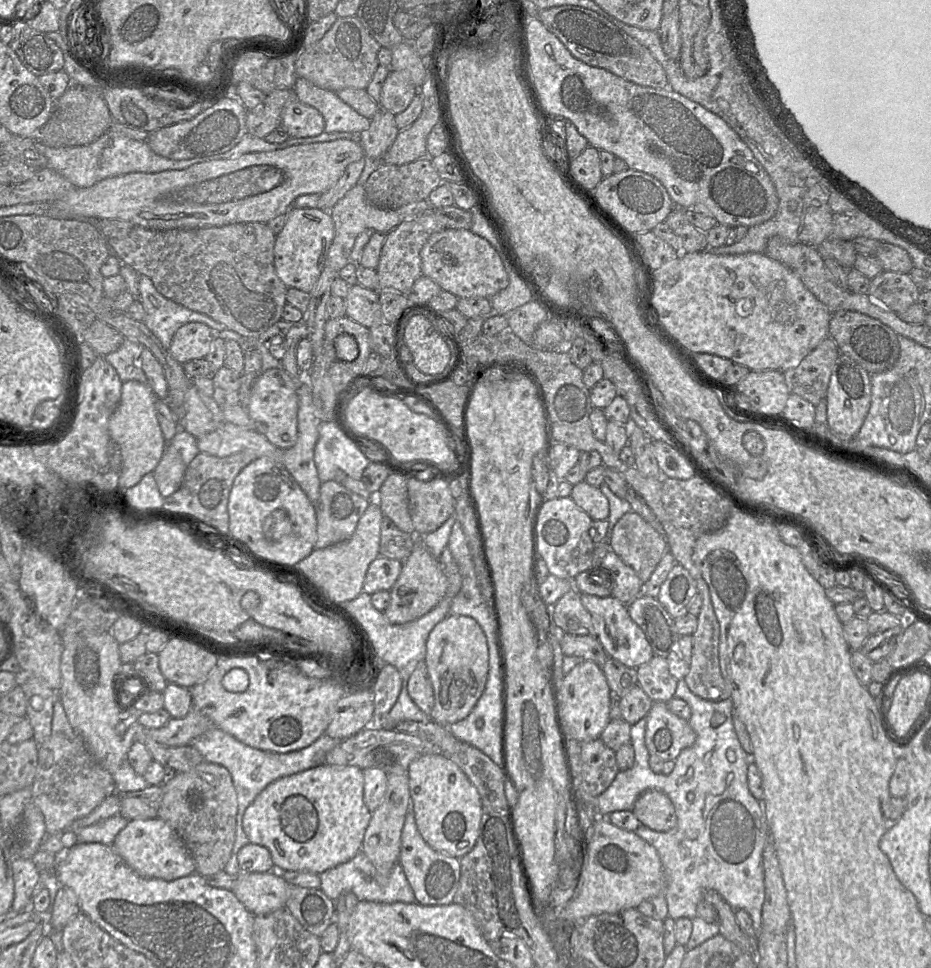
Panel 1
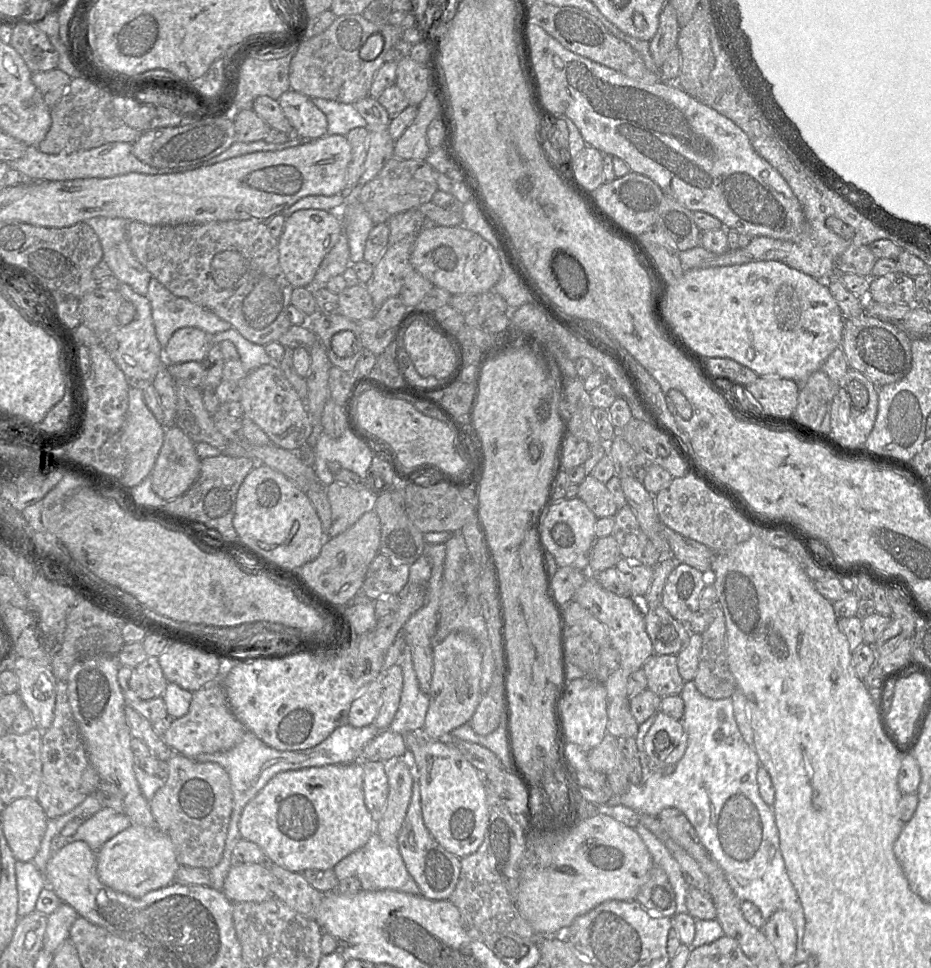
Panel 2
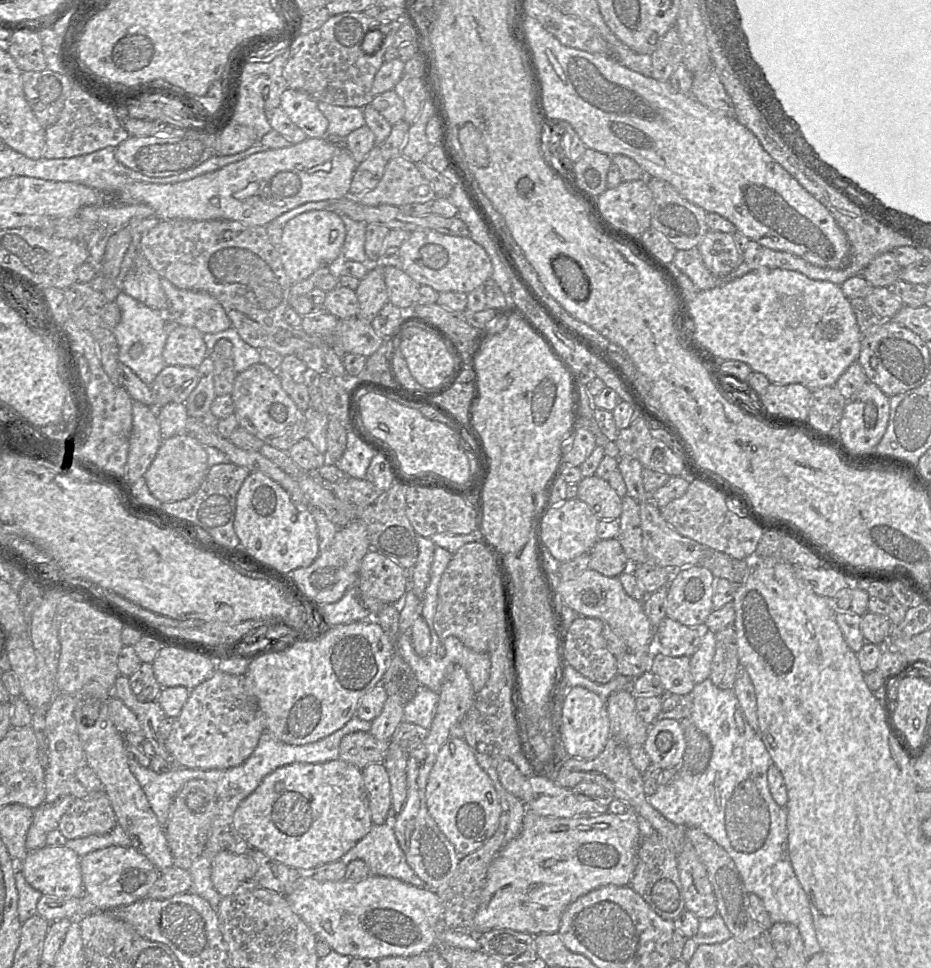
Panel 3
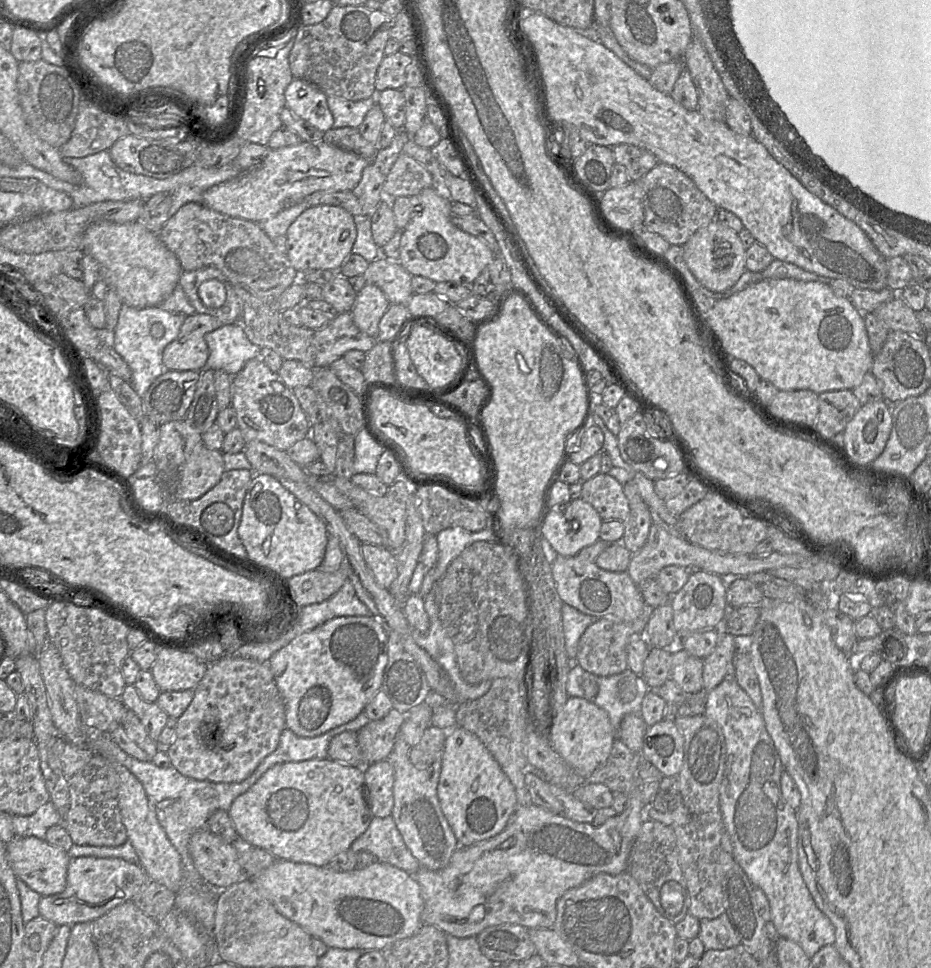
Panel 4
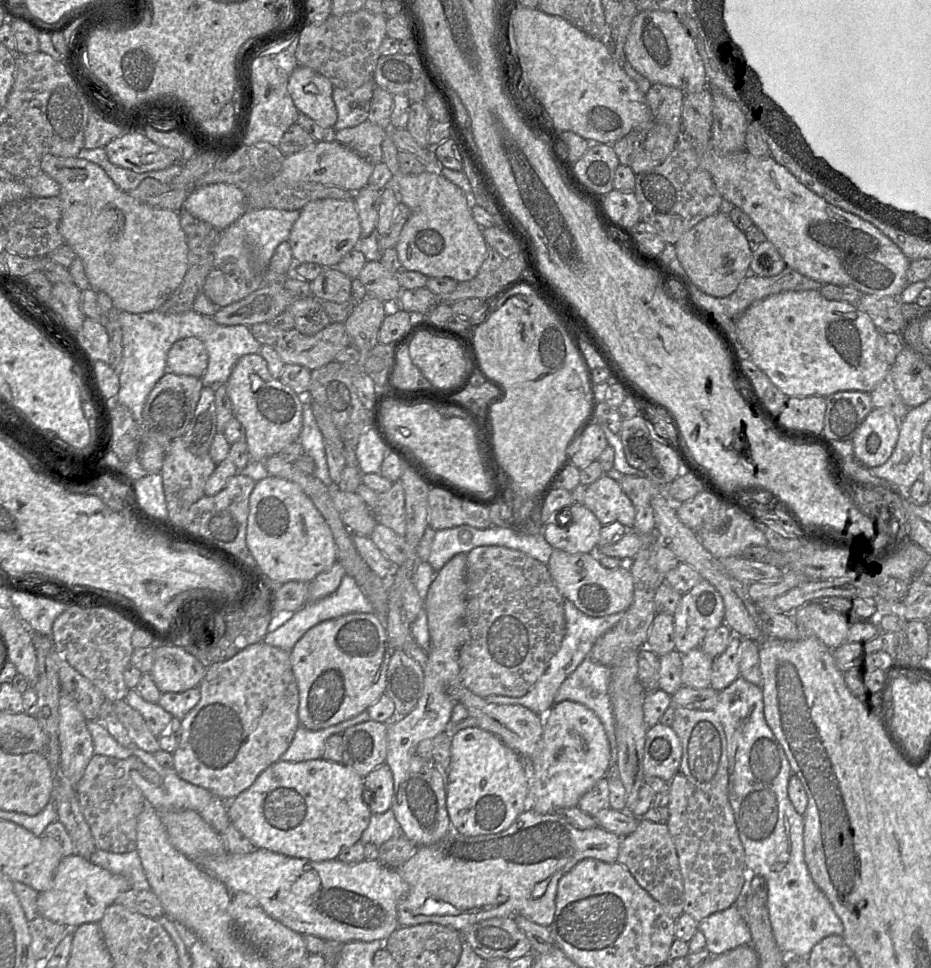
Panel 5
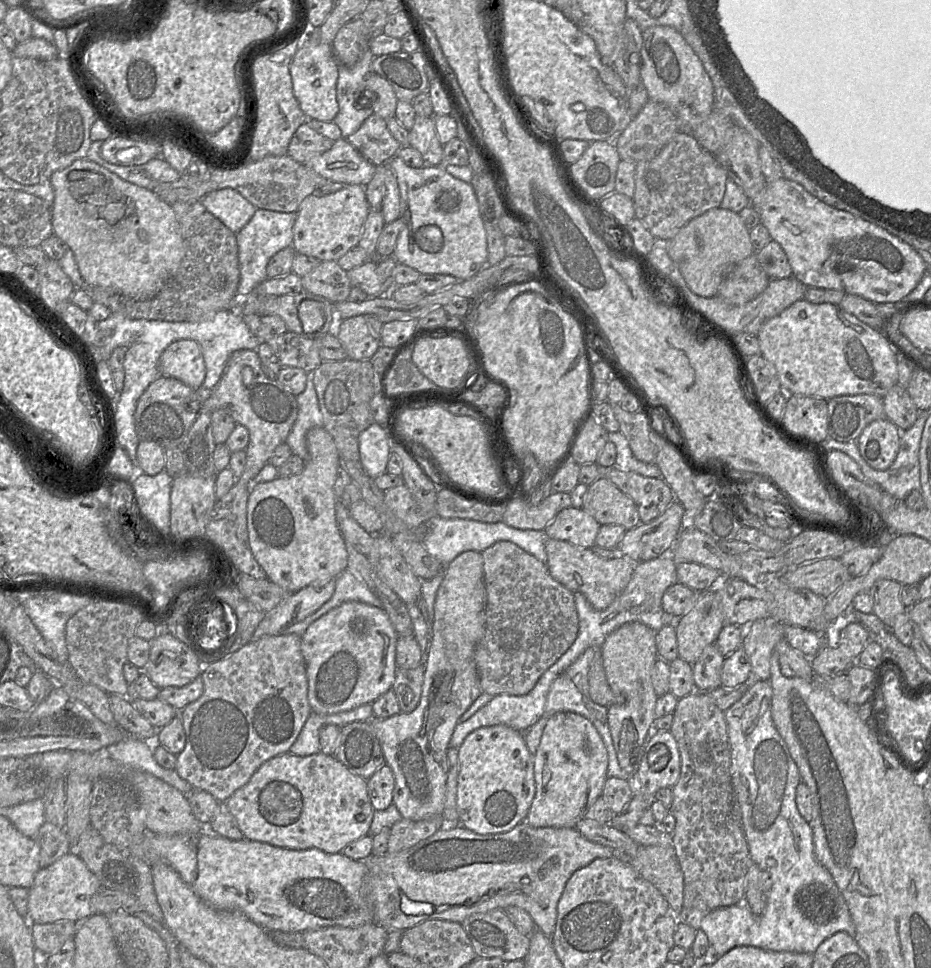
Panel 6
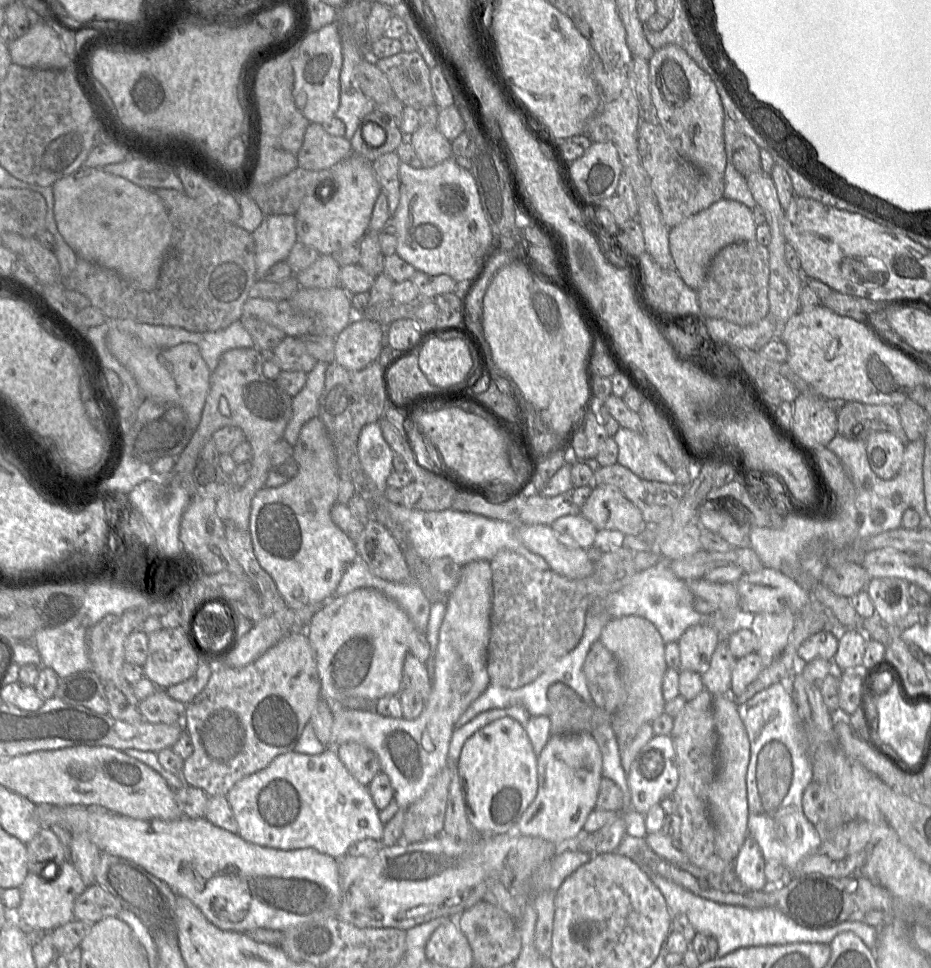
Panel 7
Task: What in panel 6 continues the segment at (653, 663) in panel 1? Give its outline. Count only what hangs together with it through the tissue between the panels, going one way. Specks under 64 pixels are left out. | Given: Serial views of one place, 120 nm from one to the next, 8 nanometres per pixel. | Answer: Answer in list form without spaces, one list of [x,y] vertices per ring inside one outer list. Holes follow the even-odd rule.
[[[715,643],[707,646],[692,664],[695,691],[708,692],[721,686],[721,670],[725,657]]]

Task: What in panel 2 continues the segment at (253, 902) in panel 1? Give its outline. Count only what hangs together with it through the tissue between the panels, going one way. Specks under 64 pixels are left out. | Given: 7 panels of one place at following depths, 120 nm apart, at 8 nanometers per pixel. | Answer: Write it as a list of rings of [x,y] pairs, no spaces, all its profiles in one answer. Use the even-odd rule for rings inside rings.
[[[268,862],[233,863],[226,875],[223,892],[233,903],[262,902],[274,897]]]

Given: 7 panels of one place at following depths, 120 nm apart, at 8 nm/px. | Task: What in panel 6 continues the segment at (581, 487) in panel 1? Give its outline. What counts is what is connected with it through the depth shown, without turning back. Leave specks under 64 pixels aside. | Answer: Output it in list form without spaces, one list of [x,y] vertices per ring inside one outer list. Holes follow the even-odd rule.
[[[598,477],[588,486],[582,509],[600,525],[615,524],[630,530],[641,523],[634,501],[607,477]]]

